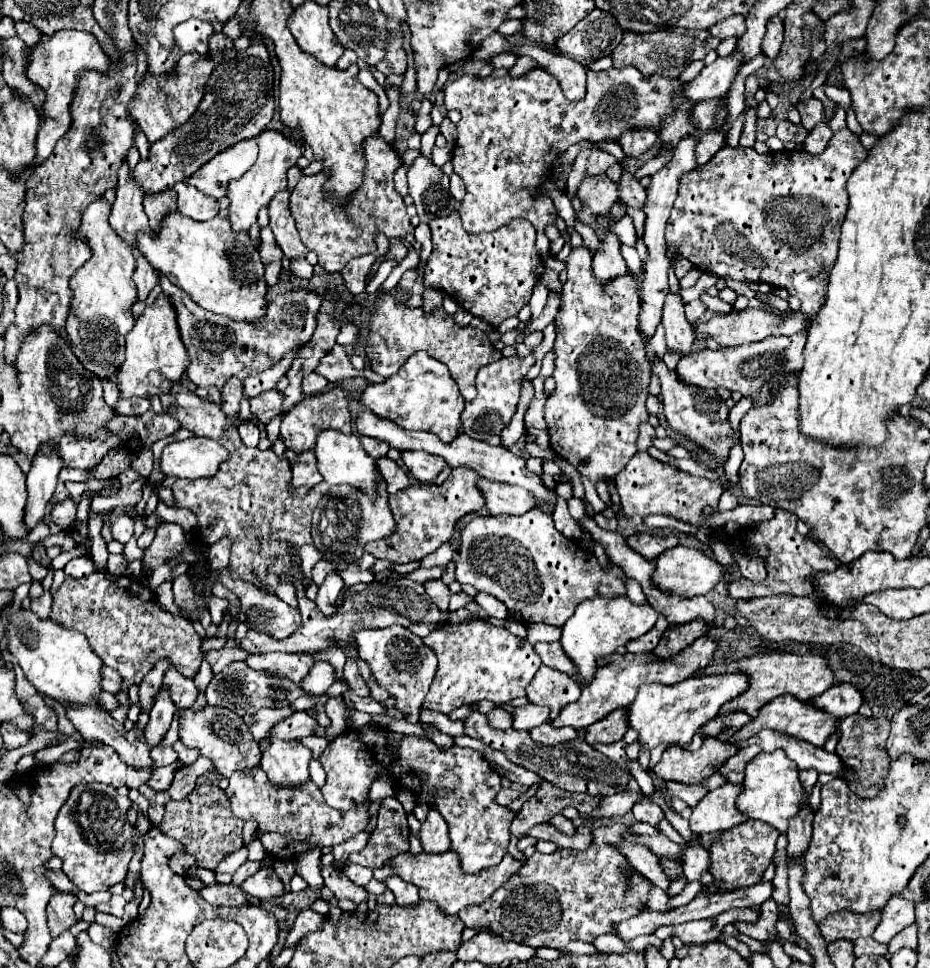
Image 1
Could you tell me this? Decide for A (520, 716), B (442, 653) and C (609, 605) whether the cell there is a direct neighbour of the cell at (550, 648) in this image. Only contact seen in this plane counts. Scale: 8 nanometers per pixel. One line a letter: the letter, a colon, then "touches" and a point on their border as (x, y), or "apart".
A: apart
B: touches (538, 654)
C: touches (569, 658)

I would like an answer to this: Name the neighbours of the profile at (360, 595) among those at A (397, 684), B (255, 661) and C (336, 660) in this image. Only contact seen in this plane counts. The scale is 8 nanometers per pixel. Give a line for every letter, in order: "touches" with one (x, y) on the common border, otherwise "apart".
A: touches (377, 628)
B: touches (280, 651)
C: touches (321, 649)

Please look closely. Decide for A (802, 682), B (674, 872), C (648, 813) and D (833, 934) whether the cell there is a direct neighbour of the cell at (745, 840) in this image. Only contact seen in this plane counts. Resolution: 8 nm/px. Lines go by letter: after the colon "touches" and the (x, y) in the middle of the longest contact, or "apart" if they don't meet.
A: apart
B: apart
C: apart
D: apart

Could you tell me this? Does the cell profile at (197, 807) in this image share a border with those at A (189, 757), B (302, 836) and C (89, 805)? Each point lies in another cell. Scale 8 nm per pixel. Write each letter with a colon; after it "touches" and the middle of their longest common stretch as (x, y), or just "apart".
A: apart
B: touches (231, 809)
C: apart

